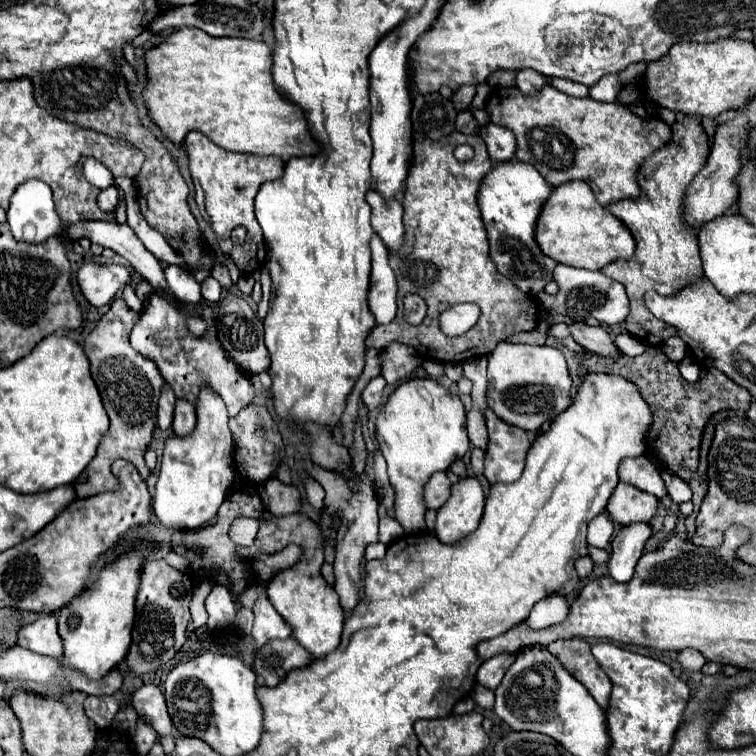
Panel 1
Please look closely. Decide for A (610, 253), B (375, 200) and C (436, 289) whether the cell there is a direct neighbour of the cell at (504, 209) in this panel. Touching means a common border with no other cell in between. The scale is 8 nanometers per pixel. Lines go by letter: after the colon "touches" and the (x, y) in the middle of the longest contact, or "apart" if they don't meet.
A: touches (536, 228)
B: apart
C: touches (489, 243)

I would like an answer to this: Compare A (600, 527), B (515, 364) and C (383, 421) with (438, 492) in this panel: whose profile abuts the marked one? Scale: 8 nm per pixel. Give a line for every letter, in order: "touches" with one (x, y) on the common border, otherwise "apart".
A: apart
B: apart
C: touches (426, 484)

